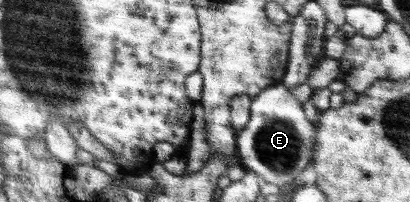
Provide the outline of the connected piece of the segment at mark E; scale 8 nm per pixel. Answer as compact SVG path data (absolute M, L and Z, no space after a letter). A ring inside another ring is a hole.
M283 83L266 87L258 95L251 97L250 118L246 126L240 130L238 161L248 171L255 172L270 184L292 184L300 172L314 159L316 127L308 120L306 110Z

